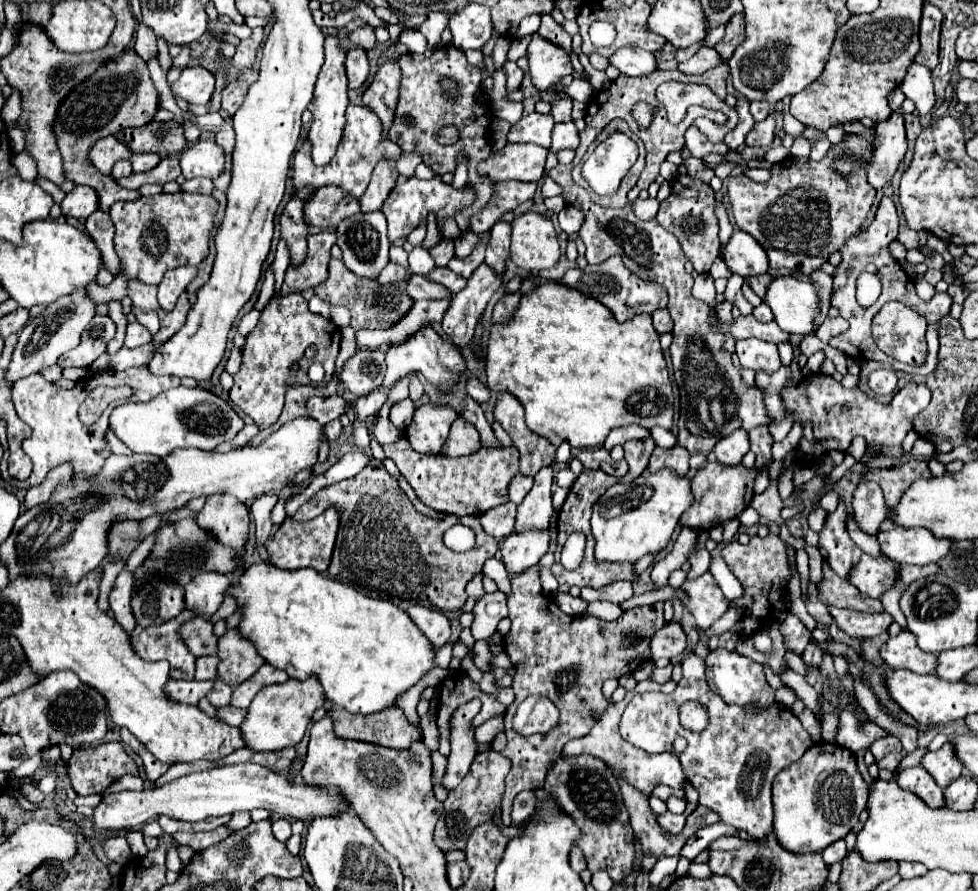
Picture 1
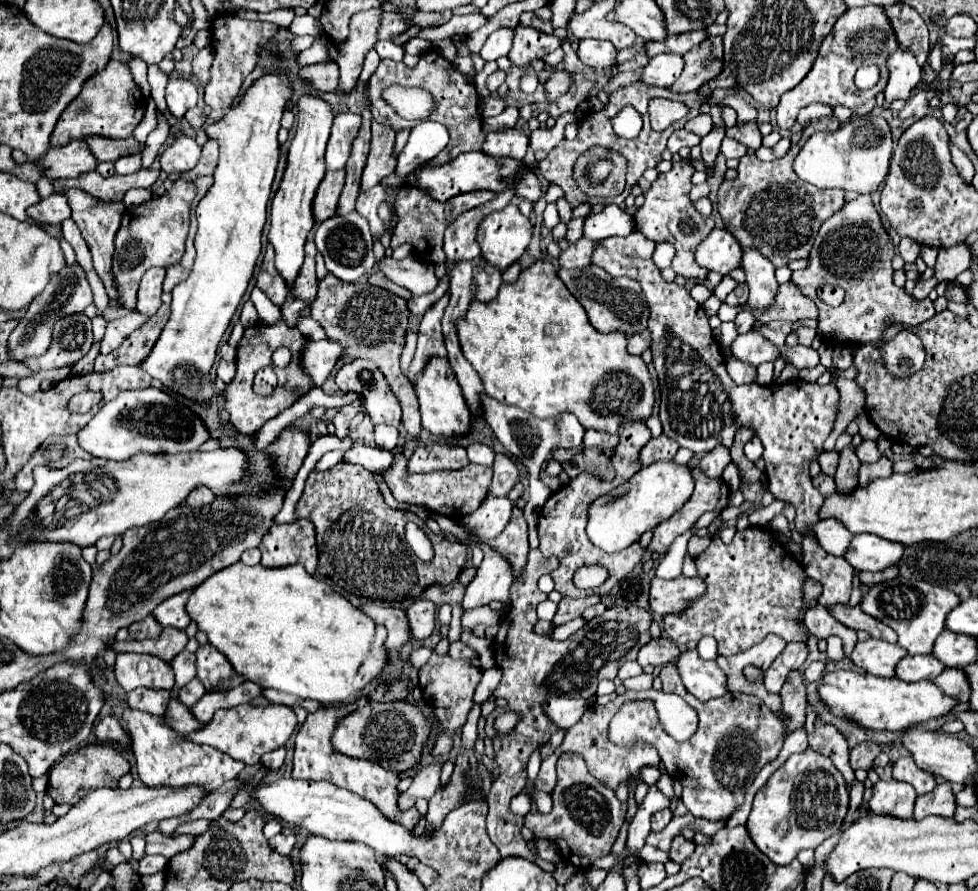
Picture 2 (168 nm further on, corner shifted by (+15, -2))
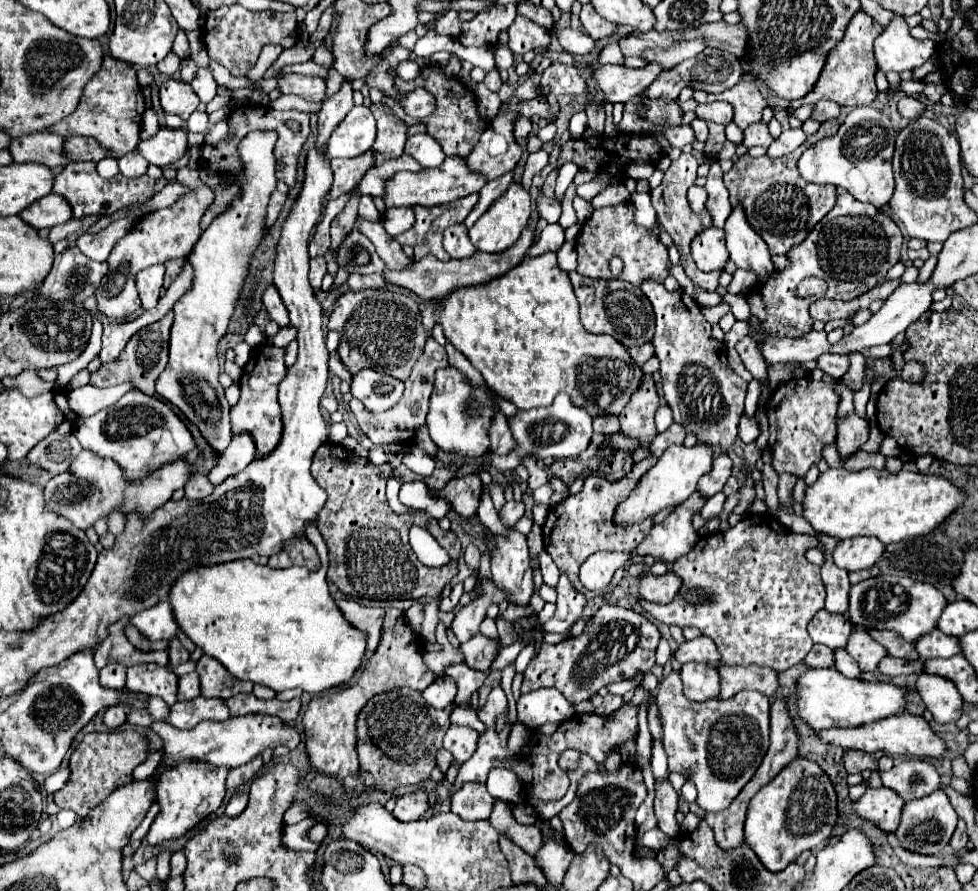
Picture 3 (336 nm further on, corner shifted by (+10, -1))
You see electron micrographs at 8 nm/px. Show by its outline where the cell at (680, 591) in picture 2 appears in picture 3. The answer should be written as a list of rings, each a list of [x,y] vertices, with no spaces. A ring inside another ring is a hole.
[[[672,570],[664,576],[646,574],[640,584],[640,596],[654,604],[666,604],[670,602],[670,598],[674,598],[674,594],[678,594],[680,588],[682,588],[682,578],[676,578]]]

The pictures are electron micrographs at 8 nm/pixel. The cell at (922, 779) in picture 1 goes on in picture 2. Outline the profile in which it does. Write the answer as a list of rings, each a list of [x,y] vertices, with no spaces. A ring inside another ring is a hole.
[[[877,781],[869,799],[869,811],[875,815],[893,815],[897,819],[911,819],[917,793],[909,783]]]

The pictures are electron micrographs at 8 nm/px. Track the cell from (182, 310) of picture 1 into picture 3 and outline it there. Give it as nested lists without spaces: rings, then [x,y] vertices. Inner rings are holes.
[[[168,312],[162,320],[138,330],[130,342],[126,344],[126,348],[122,350],[122,354],[114,360],[114,362],[106,362],[102,364],[92,376],[90,376],[90,384],[92,386],[100,386],[100,388],[106,388],[106,386],[116,386],[116,384],[122,384],[126,380],[134,382],[142,392],[146,394],[154,394],[154,384],[156,384],[156,378],[160,376],[160,372],[164,370],[166,362],[168,362],[168,336],[170,336],[170,326],[172,326],[172,312]]]

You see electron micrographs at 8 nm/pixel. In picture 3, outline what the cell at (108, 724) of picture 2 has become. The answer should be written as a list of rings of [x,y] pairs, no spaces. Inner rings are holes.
[[[112,706],[106,710],[106,714],[103,716],[104,726],[106,728],[118,728],[126,722],[126,706]]]

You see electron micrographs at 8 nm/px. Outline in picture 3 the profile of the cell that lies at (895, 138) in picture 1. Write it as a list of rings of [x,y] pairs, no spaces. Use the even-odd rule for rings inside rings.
[[[854,108],[840,130],[830,136],[822,138],[810,148],[806,148],[798,160],[798,170],[804,180],[814,184],[832,184],[838,188],[848,190],[856,200],[870,202],[876,208],[888,204],[894,192],[894,178],[892,178],[892,154],[894,154],[896,132],[888,116],[874,108]]]

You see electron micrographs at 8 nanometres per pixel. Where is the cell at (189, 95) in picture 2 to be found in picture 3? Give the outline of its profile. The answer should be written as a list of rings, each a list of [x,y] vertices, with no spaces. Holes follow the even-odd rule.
[[[164,80],[160,86],[160,102],[164,112],[176,114],[180,118],[188,118],[196,106],[200,104],[196,92],[192,90],[190,84],[186,82],[178,82],[178,80]]]

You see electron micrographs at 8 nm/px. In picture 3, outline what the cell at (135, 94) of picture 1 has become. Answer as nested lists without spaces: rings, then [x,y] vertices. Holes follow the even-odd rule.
[[[104,58],[102,70],[94,74],[94,78],[86,84],[80,104],[76,112],[58,122],[52,132],[78,132],[80,136],[92,136],[100,142],[100,146],[108,146],[114,152],[114,158],[124,156],[126,152],[138,146],[140,122],[146,110],[146,102],[142,96],[142,88],[136,80],[134,66],[126,66],[124,62],[114,62],[112,58]]]

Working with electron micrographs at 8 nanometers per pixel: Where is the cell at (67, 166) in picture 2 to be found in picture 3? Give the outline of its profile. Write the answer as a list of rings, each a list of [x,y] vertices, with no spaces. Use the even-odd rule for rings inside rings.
[[[42,132],[42,134],[28,134],[22,138],[14,138],[10,144],[10,154],[14,162],[38,162],[48,166],[50,170],[68,166],[68,158],[64,152],[66,138],[58,136],[54,132]]]

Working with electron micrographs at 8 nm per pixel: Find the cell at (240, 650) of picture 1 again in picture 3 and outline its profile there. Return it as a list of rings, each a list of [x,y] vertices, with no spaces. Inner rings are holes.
[[[202,656],[198,660],[196,672],[200,674],[200,688],[204,698],[230,698],[240,692],[252,692],[250,682],[234,678],[216,658]]]

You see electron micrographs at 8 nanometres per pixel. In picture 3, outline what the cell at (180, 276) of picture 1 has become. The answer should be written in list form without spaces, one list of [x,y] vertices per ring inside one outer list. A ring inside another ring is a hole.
[[[156,264],[156,266],[150,266],[142,272],[138,272],[136,286],[138,286],[144,310],[150,310],[158,304],[162,282],[164,282],[164,266],[162,264]]]

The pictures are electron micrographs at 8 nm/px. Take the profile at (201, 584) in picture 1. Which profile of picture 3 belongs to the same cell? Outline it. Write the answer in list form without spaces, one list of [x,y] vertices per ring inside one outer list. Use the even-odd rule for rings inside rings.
[[[160,602],[154,608],[136,614],[134,626],[150,640],[170,640],[178,634],[178,622],[174,622],[170,602]]]

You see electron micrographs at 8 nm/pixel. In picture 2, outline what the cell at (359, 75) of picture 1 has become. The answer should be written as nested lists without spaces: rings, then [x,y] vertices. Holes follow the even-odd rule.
[[[333,61],[303,67],[297,75],[323,93],[337,89],[337,65]]]

